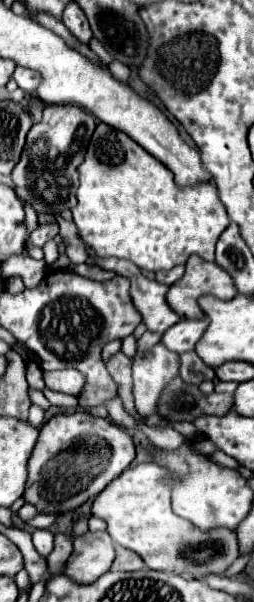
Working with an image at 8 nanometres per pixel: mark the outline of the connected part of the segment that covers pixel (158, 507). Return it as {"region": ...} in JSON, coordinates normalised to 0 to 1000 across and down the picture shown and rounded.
{"region":[[[606,767],[575,771],[535,771],[512,774],[488,787],[449,794],[362,834],[362,857],[402,860],[425,870],[425,887],[441,897],[543,924],[575,934],[583,944],[598,947],[661,947],[685,953],[724,953],[740,950],[756,960],[795,960],[811,953],[882,953],[882,947],[937,927],[937,894],[929,884],[913,880],[835,880],[835,884],[787,884],[764,877],[740,864],[693,857],[669,844],[669,817],[661,807],[638,801],[638,787],[661,787],[646,777],[614,774]]]}

